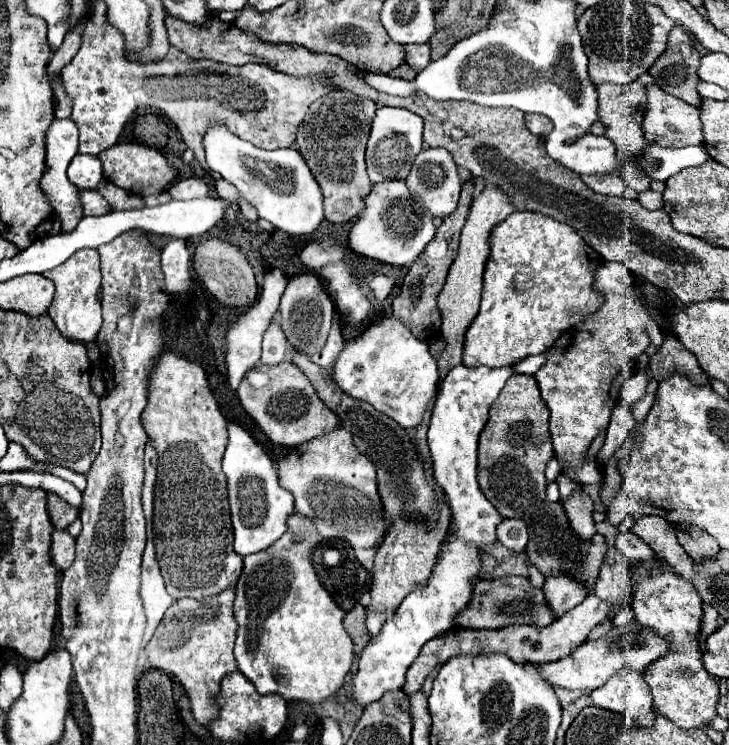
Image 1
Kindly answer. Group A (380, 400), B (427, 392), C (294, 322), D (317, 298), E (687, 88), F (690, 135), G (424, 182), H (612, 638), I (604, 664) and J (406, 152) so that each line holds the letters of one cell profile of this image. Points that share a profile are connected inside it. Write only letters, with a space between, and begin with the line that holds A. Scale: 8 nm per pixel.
A B
C D
E
F
G
H I
J

